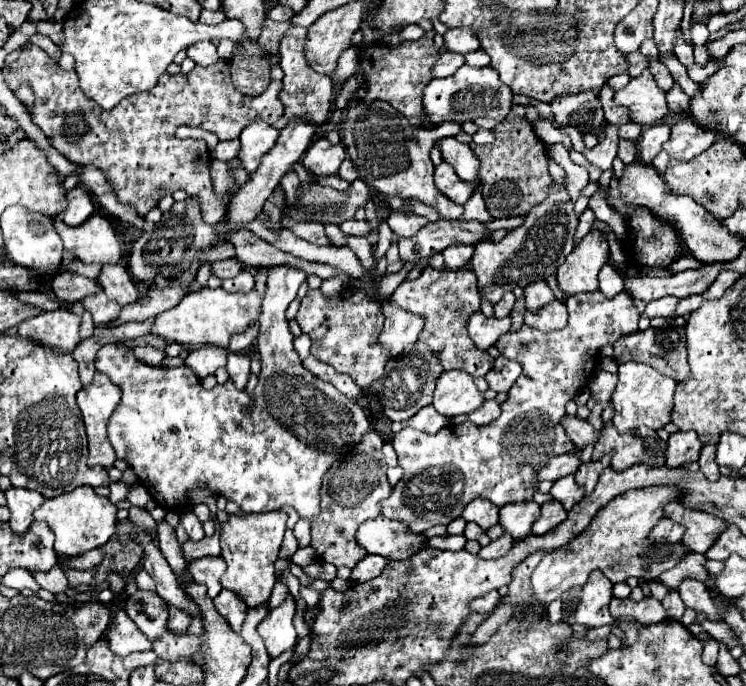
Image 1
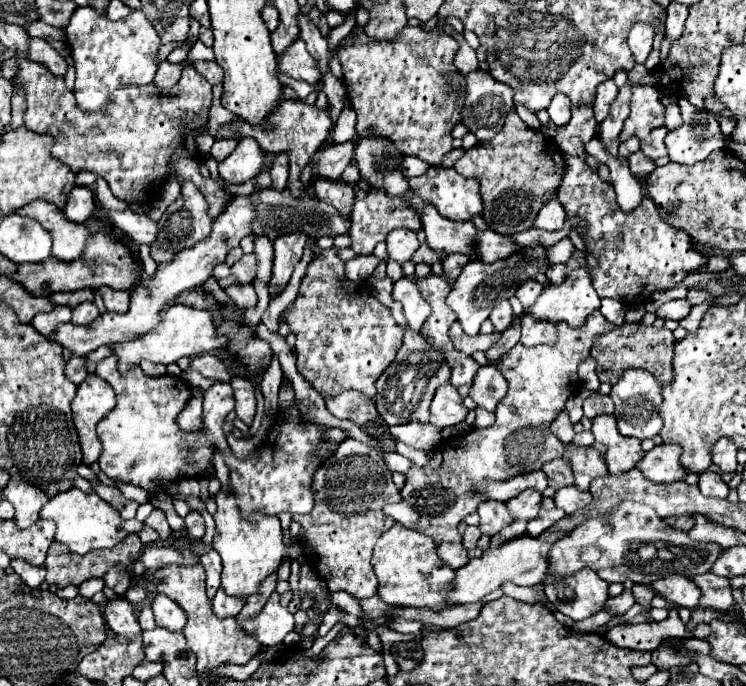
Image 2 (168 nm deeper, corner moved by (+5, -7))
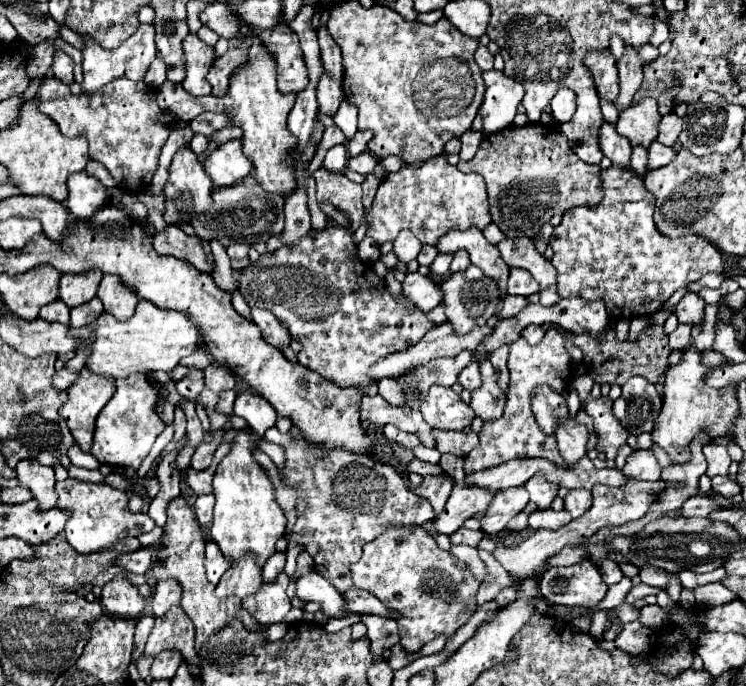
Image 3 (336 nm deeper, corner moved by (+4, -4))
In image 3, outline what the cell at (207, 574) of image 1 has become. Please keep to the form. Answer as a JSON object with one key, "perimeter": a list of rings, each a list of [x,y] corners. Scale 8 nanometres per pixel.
{"perimeter":[[[211,541],[207,543],[207,549],[205,549],[205,569],[207,569],[207,579],[217,585],[217,581],[221,579],[221,575],[229,569],[229,561],[223,557],[221,549],[217,549],[217,545]]]}

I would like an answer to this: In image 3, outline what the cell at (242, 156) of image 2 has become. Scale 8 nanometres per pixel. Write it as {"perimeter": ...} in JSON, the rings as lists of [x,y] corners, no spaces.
{"perimeter":[[[233,139],[221,147],[217,147],[205,161],[205,171],[211,177],[213,185],[227,187],[243,181],[251,173],[253,165],[243,155],[243,141]]]}

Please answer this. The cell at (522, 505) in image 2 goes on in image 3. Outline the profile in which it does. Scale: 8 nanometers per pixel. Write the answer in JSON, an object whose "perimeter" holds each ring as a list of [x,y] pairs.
{"perimeter":[[[541,475],[531,477],[523,487],[527,489],[527,493],[531,497],[529,501],[533,501],[539,509],[549,509],[551,501],[553,501],[553,497],[557,495],[557,489],[559,489],[557,485],[545,481]]]}

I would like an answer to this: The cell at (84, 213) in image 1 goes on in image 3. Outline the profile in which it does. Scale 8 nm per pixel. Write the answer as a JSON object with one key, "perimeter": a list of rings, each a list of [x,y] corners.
{"perimeter":[[[85,171],[73,173],[67,179],[67,187],[69,187],[67,207],[77,219],[93,217],[93,213],[97,213],[107,199],[105,187],[95,177],[89,177]]]}

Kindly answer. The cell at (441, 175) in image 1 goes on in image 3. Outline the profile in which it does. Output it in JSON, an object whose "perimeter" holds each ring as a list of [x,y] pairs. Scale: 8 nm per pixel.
{"perimeter":[[[443,155],[425,161],[423,165],[403,165],[397,173],[389,173],[371,203],[365,209],[367,237],[377,245],[393,241],[401,229],[409,229],[425,245],[437,245],[439,237],[449,229],[483,229],[491,223],[485,179],[477,173],[463,173],[449,165]]]}

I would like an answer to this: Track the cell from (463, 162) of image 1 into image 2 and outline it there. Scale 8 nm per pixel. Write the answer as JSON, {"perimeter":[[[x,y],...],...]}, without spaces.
{"perimeter":[[[356,26],[338,46],[338,58],[344,70],[344,86],[354,112],[358,114],[358,136],[388,138],[394,146],[408,156],[416,156],[430,166],[440,164],[440,160],[452,150],[452,126],[462,120],[464,108],[464,86],[466,78],[454,68],[454,56],[458,52],[458,42],[434,28],[430,32],[422,28],[404,26],[400,34],[392,40],[374,40],[362,26]]]}

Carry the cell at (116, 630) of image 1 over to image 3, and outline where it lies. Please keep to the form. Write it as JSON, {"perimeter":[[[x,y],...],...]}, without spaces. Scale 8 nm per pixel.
{"perimeter":[[[121,577],[103,585],[101,603],[109,615],[121,619],[137,619],[145,605],[143,597],[137,593],[137,587]]]}

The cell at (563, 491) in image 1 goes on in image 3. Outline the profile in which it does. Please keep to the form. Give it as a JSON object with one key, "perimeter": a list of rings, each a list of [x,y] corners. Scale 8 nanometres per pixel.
{"perimeter":[[[577,489],[577,491],[569,491],[567,493],[567,497],[565,497],[565,509],[571,513],[573,519],[581,517],[589,507],[591,507],[591,491]]]}

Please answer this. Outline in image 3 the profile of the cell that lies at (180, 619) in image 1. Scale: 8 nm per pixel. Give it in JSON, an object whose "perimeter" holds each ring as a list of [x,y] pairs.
{"perimeter":[[[159,581],[153,593],[155,617],[163,617],[167,609],[179,605],[179,601],[181,601],[181,585],[177,585],[177,581]]]}

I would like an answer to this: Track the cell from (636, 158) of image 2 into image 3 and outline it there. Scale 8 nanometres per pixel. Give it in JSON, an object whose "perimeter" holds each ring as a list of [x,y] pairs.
{"perimeter":[[[653,141],[653,143],[649,145],[647,153],[649,153],[649,155],[647,155],[647,159],[649,159],[649,171],[667,165],[667,163],[673,161],[673,157],[675,157],[675,151],[673,151],[671,147],[665,147],[665,145],[657,143],[657,141]]]}

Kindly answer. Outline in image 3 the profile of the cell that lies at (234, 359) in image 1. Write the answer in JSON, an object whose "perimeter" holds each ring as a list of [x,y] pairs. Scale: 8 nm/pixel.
{"perimeter":[[[249,391],[237,395],[235,415],[243,417],[257,435],[263,435],[269,427],[275,425],[275,419],[277,419],[277,413],[269,405],[269,401],[265,401],[261,395],[249,393]]]}

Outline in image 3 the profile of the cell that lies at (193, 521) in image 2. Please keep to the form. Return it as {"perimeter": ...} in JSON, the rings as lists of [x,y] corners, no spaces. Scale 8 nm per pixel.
{"perimeter":[[[201,495],[201,497],[197,497],[193,509],[195,509],[197,521],[199,521],[201,525],[209,525],[209,523],[211,523],[213,505],[215,505],[215,497],[213,497],[213,495]]]}

